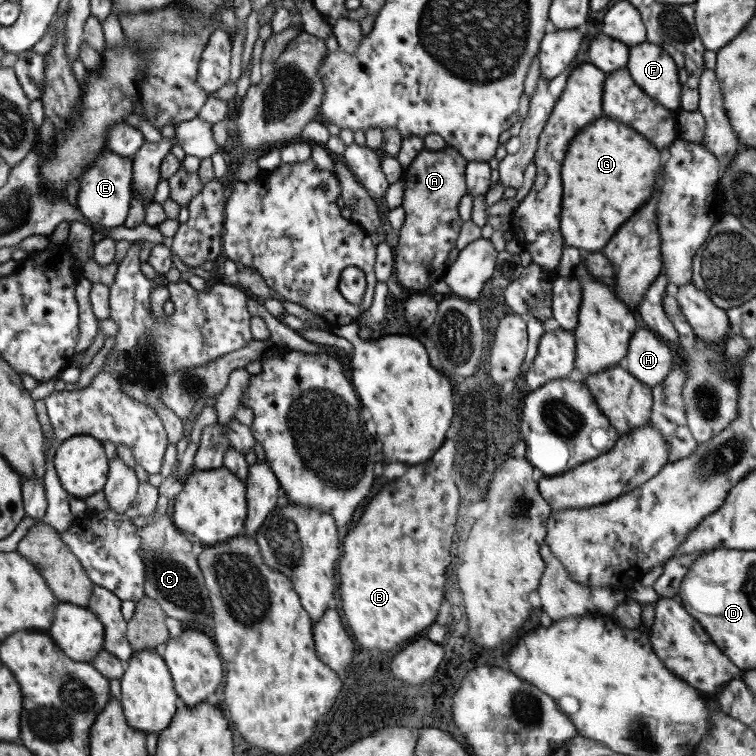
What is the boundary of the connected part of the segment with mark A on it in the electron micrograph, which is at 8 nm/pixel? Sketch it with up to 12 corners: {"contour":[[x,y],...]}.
{"contour":[[422,148],[404,169],[394,274],[411,293],[442,280],[468,164]]}

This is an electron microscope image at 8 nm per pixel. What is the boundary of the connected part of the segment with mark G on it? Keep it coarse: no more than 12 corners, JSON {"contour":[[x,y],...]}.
{"contour":[[599,118],[560,168],[564,244],[601,251],[645,204],[661,151]]}

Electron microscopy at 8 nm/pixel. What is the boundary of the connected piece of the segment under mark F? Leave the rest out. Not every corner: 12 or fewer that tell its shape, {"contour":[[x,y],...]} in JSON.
{"contour":[[656,44],[629,47],[633,82],[674,113],[674,60]]}

